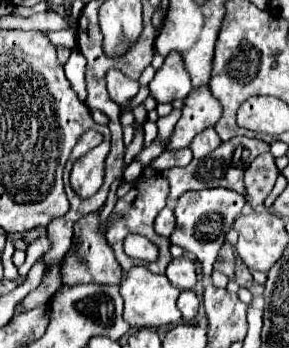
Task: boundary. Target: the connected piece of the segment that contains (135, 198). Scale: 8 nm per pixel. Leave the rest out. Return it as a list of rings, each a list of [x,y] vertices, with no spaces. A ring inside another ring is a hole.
[[[149,165],[143,167],[143,175],[137,179],[135,187],[133,187],[125,197],[121,197],[121,199],[117,201],[117,205],[115,205],[115,209],[113,209],[113,213],[117,213],[117,223],[113,223],[113,225],[109,227],[109,231],[107,231],[107,239],[109,239],[109,243],[111,243],[113,251],[115,251],[117,261],[119,261],[121,267],[123,267],[123,273],[127,273],[133,265],[145,265],[145,267],[147,267],[149,271],[153,271],[153,273],[165,273],[165,267],[167,267],[169,261],[171,261],[169,239],[167,239],[167,237],[159,237],[159,235],[155,235],[155,231],[153,231],[153,221],[155,221],[157,213],[159,213],[165,205],[167,205],[167,183],[165,183],[165,179],[161,179],[161,173],[155,171],[155,169],[151,169]],[[129,233],[139,233],[139,235],[147,237],[149,241],[153,241],[153,243],[159,247],[159,257],[157,257],[157,261],[151,261],[151,263],[149,263],[149,261],[141,261],[141,259],[131,259],[131,257],[127,257],[125,251],[123,251],[123,239],[125,239]]]

